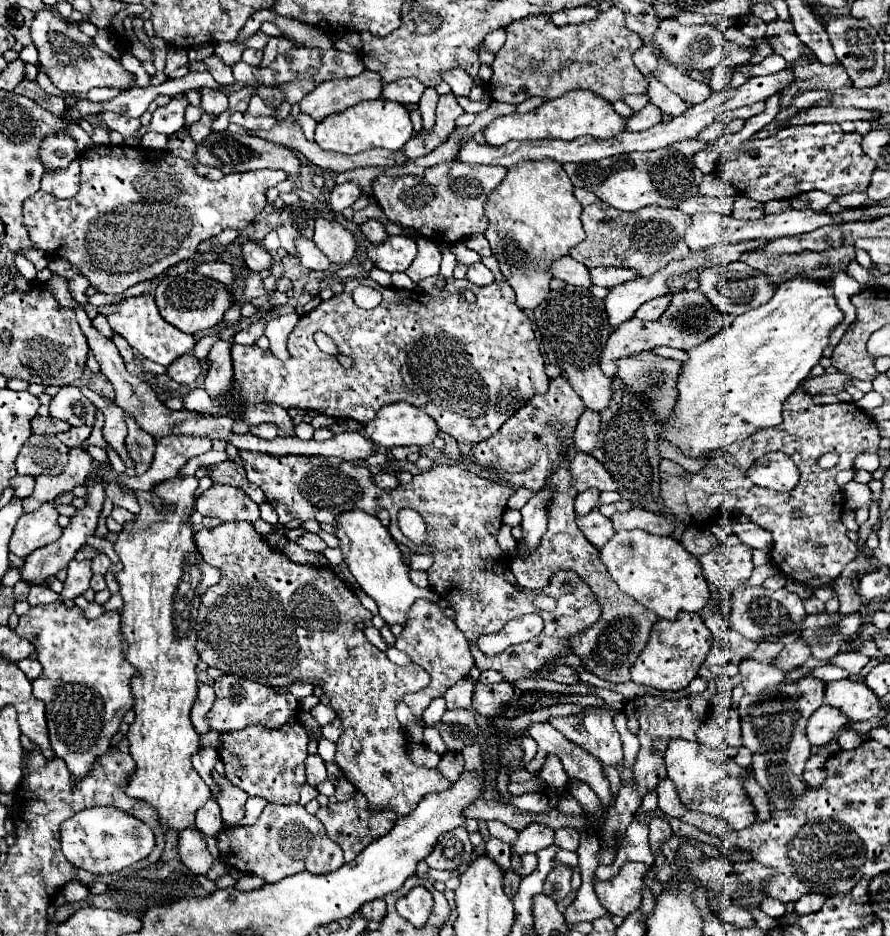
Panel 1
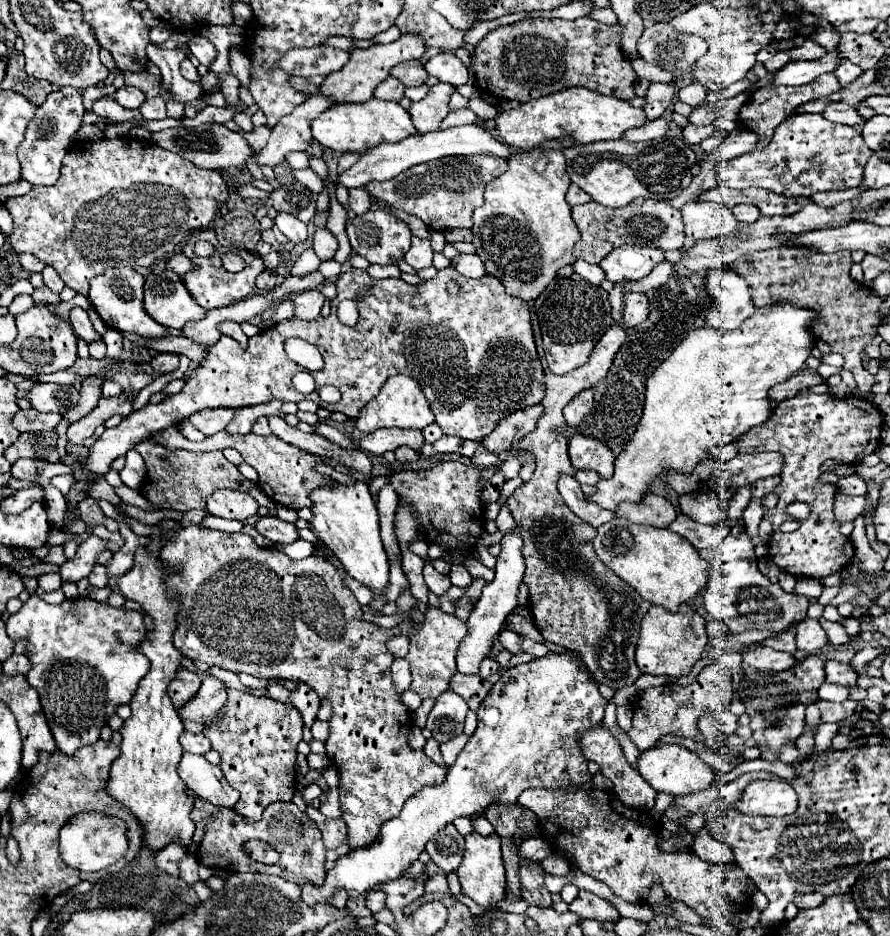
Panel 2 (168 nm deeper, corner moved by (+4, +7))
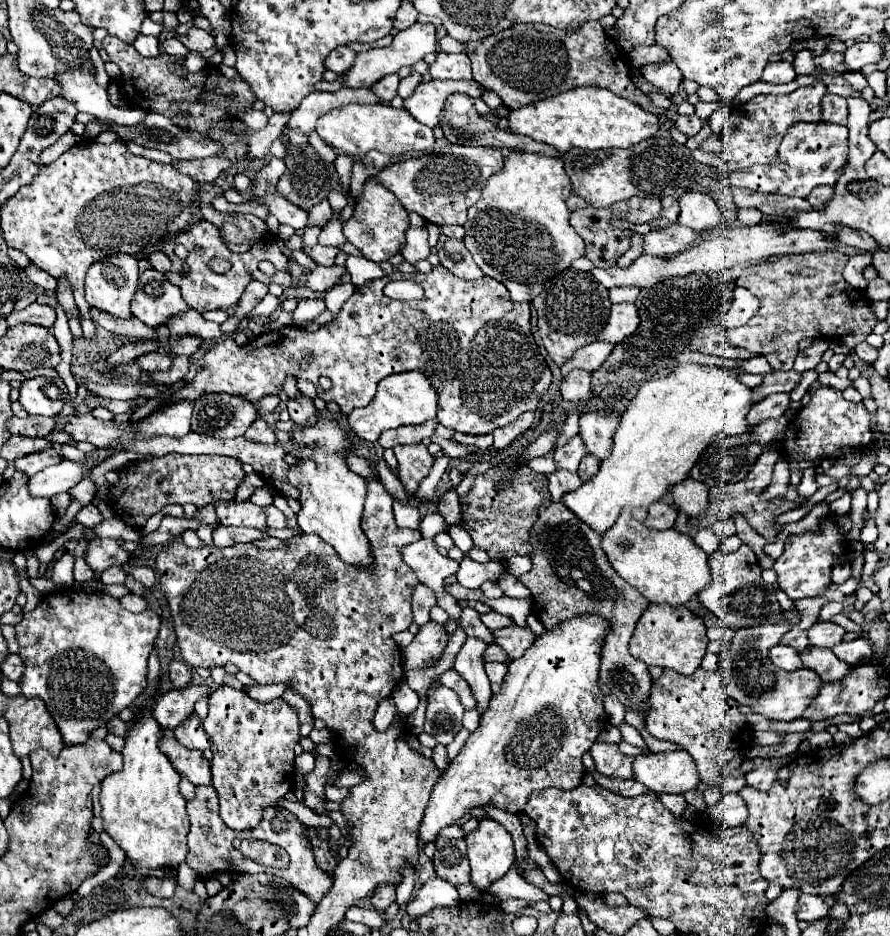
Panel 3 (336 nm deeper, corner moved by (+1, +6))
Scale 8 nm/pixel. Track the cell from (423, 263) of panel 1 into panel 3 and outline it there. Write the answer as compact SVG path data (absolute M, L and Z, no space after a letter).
M409 228L407 230L407 244L403 246L401 254L409 264L417 264L419 260L427 260L431 248L427 244L427 228Z

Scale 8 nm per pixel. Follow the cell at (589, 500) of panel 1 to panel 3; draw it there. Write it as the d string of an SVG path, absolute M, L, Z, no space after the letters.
M587 454L585 458L583 458L583 462L579 464L579 478L583 480L583 482L587 482L589 478L593 478L595 474L597 474L597 470L599 470L599 460L595 458L595 456L591 456L591 454Z

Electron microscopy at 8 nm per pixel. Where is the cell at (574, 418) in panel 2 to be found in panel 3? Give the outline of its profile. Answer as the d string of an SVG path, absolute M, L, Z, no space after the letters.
M573 370L561 382L561 394L567 402L583 402L591 398L591 376L583 374L583 370Z

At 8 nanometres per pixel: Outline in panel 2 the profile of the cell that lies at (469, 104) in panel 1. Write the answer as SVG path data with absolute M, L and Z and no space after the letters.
M476 97L476 99L470 99L470 109L480 117L480 119L484 119L484 121L488 121L488 119L494 119L496 115L498 115L498 107L496 105L490 105L490 103L486 103L482 97Z

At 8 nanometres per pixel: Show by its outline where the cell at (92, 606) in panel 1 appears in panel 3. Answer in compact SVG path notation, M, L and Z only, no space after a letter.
M63 554L55 564L53 564L53 576L51 580L55 582L57 588L71 588L73 586L73 556Z

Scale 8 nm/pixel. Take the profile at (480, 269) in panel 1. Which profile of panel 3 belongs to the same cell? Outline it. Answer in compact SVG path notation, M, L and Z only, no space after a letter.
M455 238L445 240L445 244L439 248L437 254L441 258L441 264L463 280L477 280L483 276L483 270L473 262L471 252L465 248L463 240Z

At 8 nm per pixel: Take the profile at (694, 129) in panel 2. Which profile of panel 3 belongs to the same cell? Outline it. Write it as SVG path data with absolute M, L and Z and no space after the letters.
M711 134L707 140L703 140L703 142L699 144L699 148L705 150L705 152L715 152L715 154L719 154L719 150L723 148L723 138Z

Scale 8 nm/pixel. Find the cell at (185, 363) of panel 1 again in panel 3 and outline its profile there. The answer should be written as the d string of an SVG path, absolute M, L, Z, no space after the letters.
M149 352L141 358L137 358L135 362L141 366L141 370L145 372L157 372L157 370L167 370L171 368L171 356L169 354L159 354L159 352Z

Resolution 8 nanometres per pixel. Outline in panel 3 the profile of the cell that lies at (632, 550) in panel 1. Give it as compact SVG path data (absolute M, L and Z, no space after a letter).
M627 512L619 514L617 522L603 534L601 548L615 572L619 572L619 576L637 588L649 602L679 606L689 602L711 582L707 554L699 550L687 534L675 532L673 528L651 530Z

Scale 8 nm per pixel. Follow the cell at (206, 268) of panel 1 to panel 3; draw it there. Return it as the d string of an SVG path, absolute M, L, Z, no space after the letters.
M153 252L149 258L149 264L161 272L169 272L171 270L171 260L167 258L167 254L163 252Z

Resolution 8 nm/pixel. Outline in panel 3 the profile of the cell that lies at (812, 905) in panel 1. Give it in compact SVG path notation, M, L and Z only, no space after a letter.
M801 894L799 896L799 910L797 910L797 918L799 920L819 920L825 918L829 914L829 902L813 896L813 894Z

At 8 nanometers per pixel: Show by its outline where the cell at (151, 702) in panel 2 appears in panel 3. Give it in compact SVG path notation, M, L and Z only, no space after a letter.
M149 706L141 708L135 720L129 724L123 748L123 770L109 774L101 782L101 806L103 828L123 848L127 858L137 870L147 876L163 876L167 870L175 870L187 856L189 816L185 800L179 794L181 776L159 750L163 728L153 718Z

